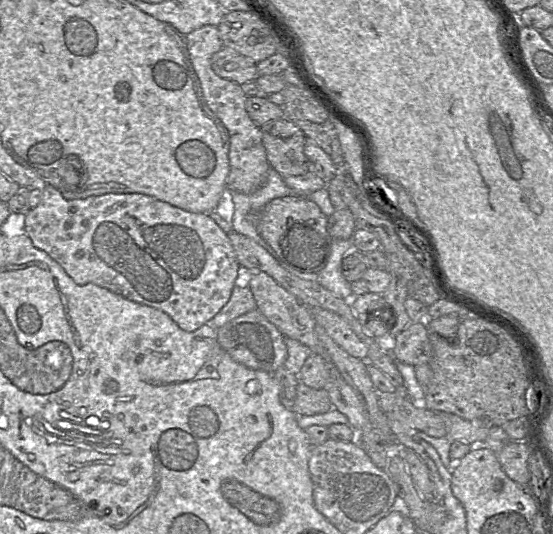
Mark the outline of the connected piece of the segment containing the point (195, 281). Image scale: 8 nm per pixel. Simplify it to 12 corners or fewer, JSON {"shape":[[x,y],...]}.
{"shape":[[47,184],[33,245],[184,331],[228,302],[226,232],[142,193]]}

